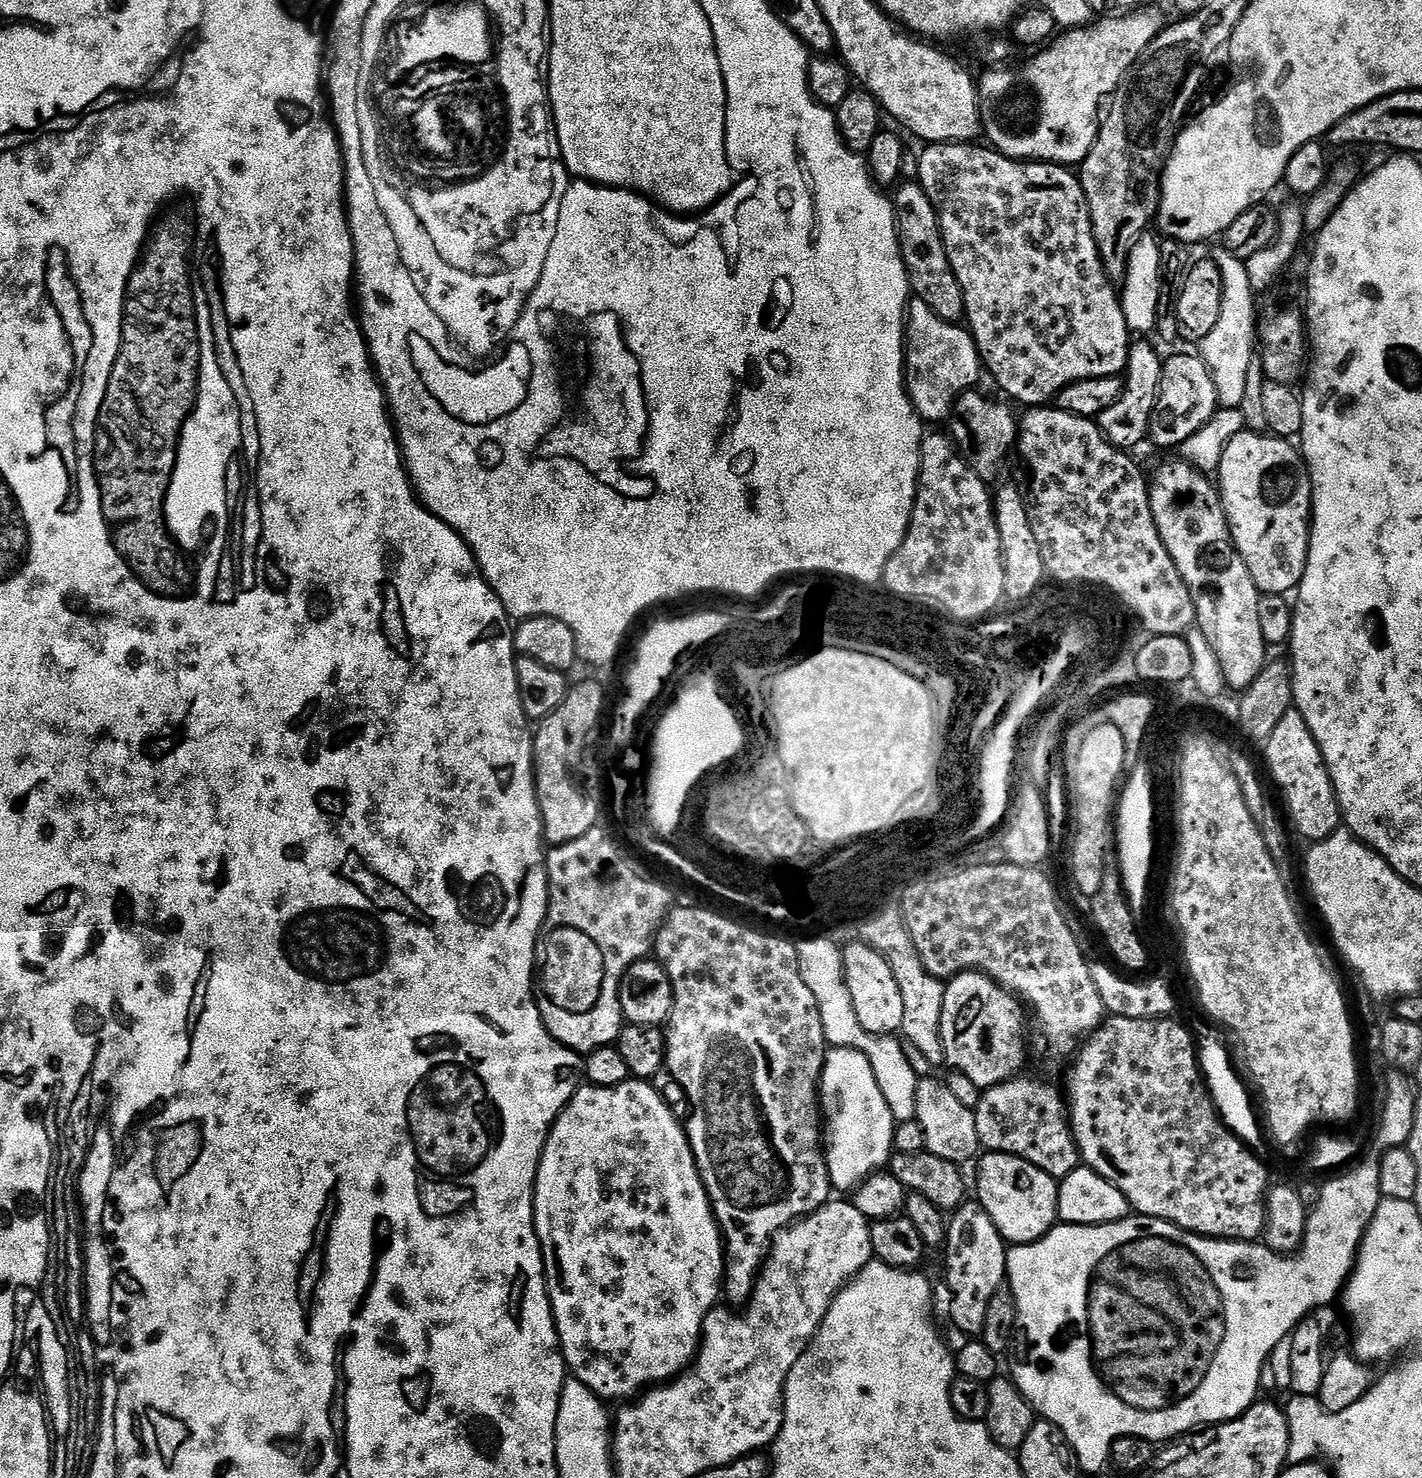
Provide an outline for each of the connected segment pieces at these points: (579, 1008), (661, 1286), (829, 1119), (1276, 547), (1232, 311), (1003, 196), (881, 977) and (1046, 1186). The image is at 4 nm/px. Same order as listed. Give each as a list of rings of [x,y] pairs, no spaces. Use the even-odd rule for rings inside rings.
[[[553,927],[546,946],[542,948],[542,986],[543,993],[551,998],[559,1009],[571,1013],[586,1013],[598,1002],[602,990],[602,978],[605,977],[605,963],[598,944],[589,935],[572,927]],[[545,954],[545,958],[544,958]]]
[[[630,1078],[613,1088],[577,1087],[572,1101],[560,1111],[559,1118],[548,1131],[536,1171],[536,1193],[532,1199],[536,1237],[544,1259],[544,1281],[548,1283],[548,1297],[552,1303],[552,1317],[560,1339],[560,1350],[564,1354],[567,1371],[605,1402],[631,1401],[649,1386],[659,1386],[679,1376],[695,1359],[704,1319],[706,1314],[717,1307],[724,1283],[724,1242],[700,1171],[694,1162],[688,1136],[684,1132],[683,1123],[679,1119],[676,1121],[671,1106],[652,1086],[647,1080]]]
[[[829,1047],[824,1053],[824,1069],[820,1074],[820,1107],[823,1116],[823,1131],[826,1133],[826,1159],[828,1173],[832,1179],[833,1189],[851,1193],[866,1177],[879,1172],[889,1163],[893,1155],[892,1139],[897,1120],[890,1114],[890,1106],[886,1106],[886,1098],[882,1098],[882,1090],[878,1090],[878,1078],[874,1078],[874,1070],[870,1062],[861,1052],[853,1048]]]
[[[1249,430],[1240,432],[1230,438],[1224,448],[1218,473],[1218,487],[1232,541],[1242,562],[1246,562],[1256,589],[1262,594],[1279,596],[1295,593],[1306,570],[1312,519],[1312,479],[1304,465],[1304,457],[1299,447],[1288,438]]]
[[[1217,251],[1214,259],[1222,274],[1222,314],[1210,334],[1200,341],[1198,355],[1210,370],[1216,387],[1216,399],[1220,408],[1239,408],[1246,391],[1246,374],[1249,373],[1250,356],[1258,340],[1256,320],[1257,293],[1252,291],[1245,261],[1234,258],[1234,254]]]
[[[953,142],[951,144],[929,143],[924,153],[919,153],[920,177],[918,183],[926,190],[926,194],[930,198],[930,202],[934,202],[936,212],[940,216],[940,233],[942,234],[942,242],[946,246],[946,254],[950,258],[950,266],[956,275],[956,281],[962,286],[962,294],[964,295],[964,315],[966,317],[967,327],[970,329],[972,336],[976,340],[976,348],[980,352],[980,358],[983,367],[990,375],[996,379],[996,384],[1009,396],[1009,401],[1017,400],[1023,406],[1044,406],[1049,402],[1055,401],[1056,393],[1061,392],[1066,386],[1070,386],[1079,380],[1089,380],[1090,378],[1102,378],[1103,376],[1120,376],[1128,366],[1128,349],[1130,347],[1130,333],[1126,326],[1126,318],[1122,314],[1122,306],[1117,289],[1114,287],[1113,281],[1109,280],[1108,272],[1104,269],[1104,263],[1100,257],[1100,251],[1096,245],[1096,239],[1092,233],[1092,219],[1090,218],[1090,210],[1086,202],[1086,194],[1080,185],[1079,175],[1075,171],[1069,170],[1067,167],[1059,164],[1049,164],[1047,162],[1025,162],[1022,160],[1011,160],[1009,156],[993,150],[991,147],[983,146],[979,148],[976,142]]]
[[[863,942],[844,944],[844,973],[846,990],[850,990],[850,1002],[854,1002],[854,1014],[862,1026],[875,1036],[896,1036],[902,1026],[902,990],[898,990],[898,981],[894,979],[894,970],[874,950]]]
[[[985,1151],[979,1157],[976,1166],[977,1197],[975,1196],[975,1199],[980,1207],[986,1210],[986,1214],[990,1214],[990,1222],[994,1222],[994,1226],[1000,1231],[1000,1236],[1009,1245],[1032,1244],[1036,1240],[1041,1240],[1057,1223],[1056,1211],[1058,1210],[1060,1185],[1053,1176],[1038,1170],[1038,1166],[1005,1152]]]

